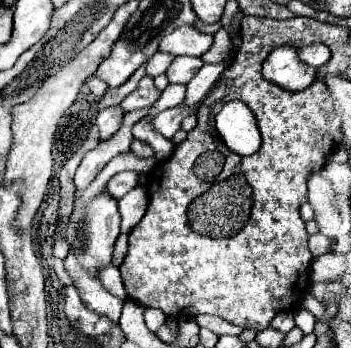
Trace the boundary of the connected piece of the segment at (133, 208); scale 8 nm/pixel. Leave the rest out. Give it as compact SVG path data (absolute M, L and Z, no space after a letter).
M137 186L135 190L129 190L121 200L119 200L119 212L121 212L121 232L129 234L135 224L145 216L149 204L149 196L147 190L143 186Z

